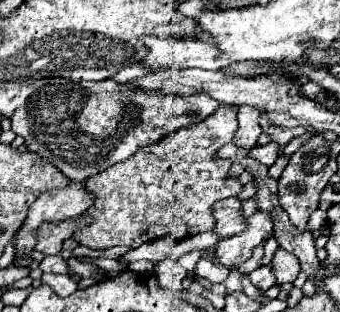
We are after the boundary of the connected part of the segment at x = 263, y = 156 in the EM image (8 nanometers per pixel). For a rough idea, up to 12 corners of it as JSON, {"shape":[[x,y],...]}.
{"shape":[[268,143],[264,147],[252,147],[254,157],[266,167],[272,167],[278,157],[278,145]]}

